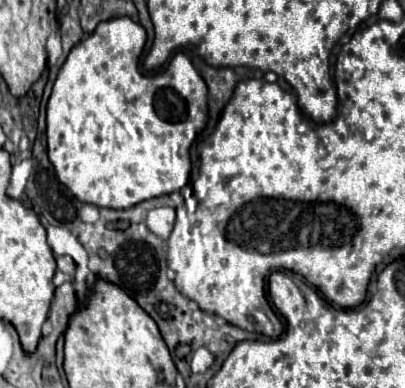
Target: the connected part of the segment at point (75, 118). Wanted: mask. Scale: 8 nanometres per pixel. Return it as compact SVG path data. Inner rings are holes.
M117 17L117 19L109 19L109 21L101 21L101 25L97 25L97 29L79 45L75 45L67 57L67 61L63 63L57 81L53 85L53 93L49 97L47 103L47 139L49 139L49 159L55 167L57 179L69 187L69 191L83 203L91 203L97 207L109 207L109 209L127 209L133 207L145 199L151 197L159 197L159 195L169 195L173 191L179 191L183 185L187 185L190 180L191 159L189 155L189 147L195 139L195 135L205 127L207 123L207 87L205 81L199 77L197 69L191 65L189 57L185 53L173 55L173 59L169 61L167 69L163 73L153 73L153 75L145 75L139 69L139 57L141 51L145 47L145 39L147 33L143 29L141 23L135 23L131 17Z

